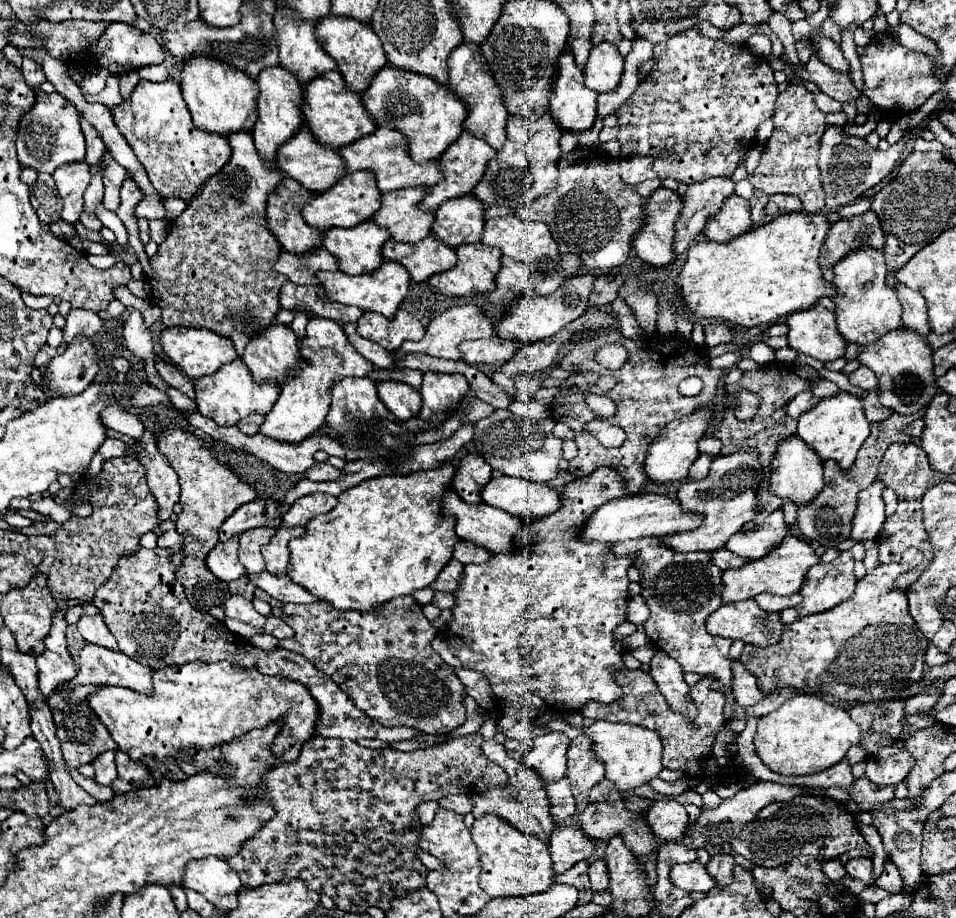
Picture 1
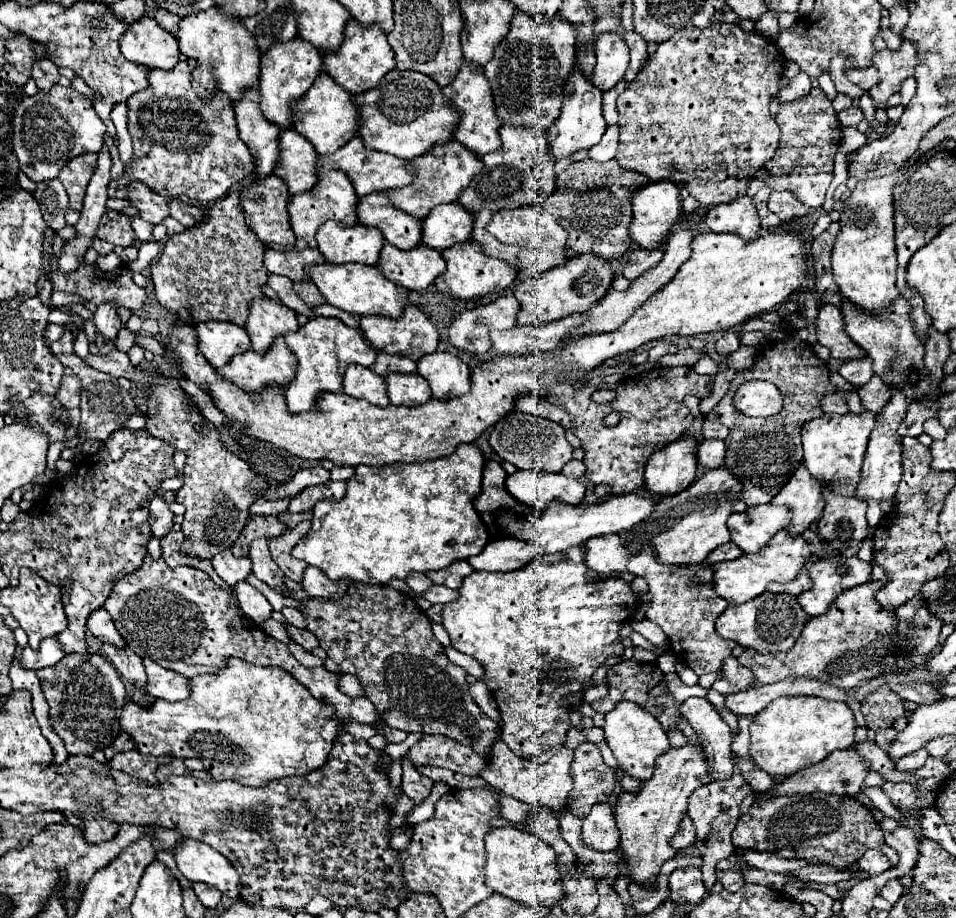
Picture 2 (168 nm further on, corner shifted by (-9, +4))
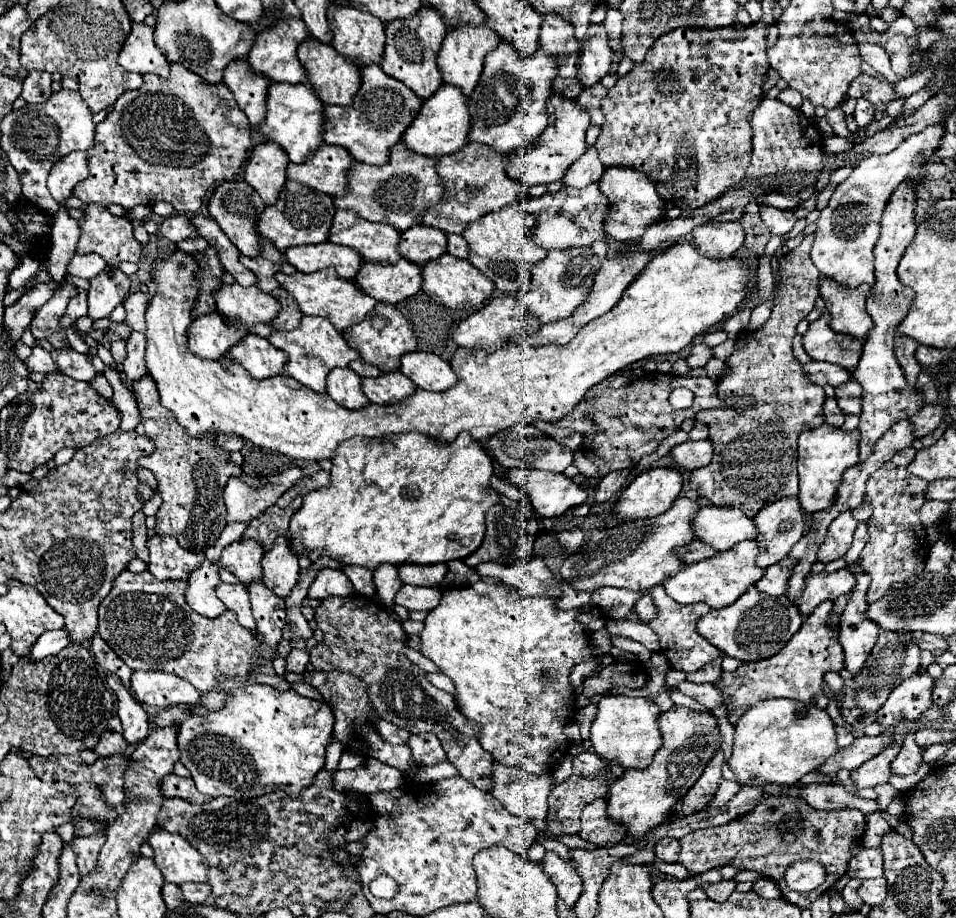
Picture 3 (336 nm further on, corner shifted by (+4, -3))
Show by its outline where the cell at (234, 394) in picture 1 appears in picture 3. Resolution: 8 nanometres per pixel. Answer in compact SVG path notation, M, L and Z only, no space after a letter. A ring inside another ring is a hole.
M246 335L226 353L226 361L222 361L222 365L230 365L230 361L238 361L252 377L274 377L282 375L286 353L260 335Z

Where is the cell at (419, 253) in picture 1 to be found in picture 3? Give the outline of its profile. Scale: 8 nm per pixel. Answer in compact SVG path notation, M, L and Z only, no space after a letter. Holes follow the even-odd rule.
M400 259L396 265L378 265L366 261L354 281L362 291L366 291L366 295L382 303L396 305L420 291L422 269L408 259Z

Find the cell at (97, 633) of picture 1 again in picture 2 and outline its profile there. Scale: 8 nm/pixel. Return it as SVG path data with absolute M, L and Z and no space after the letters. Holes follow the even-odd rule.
M103 644L103 652L111 660L115 670L123 678L127 678L131 684L135 684L139 688L143 688L147 684L147 674L145 674L145 668L141 664L141 658L131 648L125 646L123 650L115 650L113 646Z

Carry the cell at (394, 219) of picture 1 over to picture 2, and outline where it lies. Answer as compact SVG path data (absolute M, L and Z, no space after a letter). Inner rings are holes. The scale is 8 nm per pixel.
M385 192L359 198L357 220L361 226L379 228L383 238L399 250L411 250L421 242L421 220L397 210Z

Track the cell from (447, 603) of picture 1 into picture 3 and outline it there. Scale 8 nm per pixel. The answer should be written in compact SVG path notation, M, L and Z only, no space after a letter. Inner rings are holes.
M404 585L396 595L396 603L406 607L408 611L432 611L434 607L438 607L440 597L442 591L436 587Z

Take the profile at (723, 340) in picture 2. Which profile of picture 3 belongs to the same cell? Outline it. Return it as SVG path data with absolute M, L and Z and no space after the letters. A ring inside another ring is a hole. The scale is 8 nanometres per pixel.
M698 343L698 345L692 347L692 353L688 357L688 365L690 367L704 367L712 357L714 357L712 347L708 347L704 343Z

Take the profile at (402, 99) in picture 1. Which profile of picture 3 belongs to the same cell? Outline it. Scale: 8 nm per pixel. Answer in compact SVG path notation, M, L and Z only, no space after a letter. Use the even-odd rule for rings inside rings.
M368 65L362 69L362 87L358 89L352 105L326 105L324 141L350 149L356 161L368 165L386 165L390 159L390 149L402 139L402 133L420 113L420 107L422 101L418 101L412 89L386 75L378 65Z

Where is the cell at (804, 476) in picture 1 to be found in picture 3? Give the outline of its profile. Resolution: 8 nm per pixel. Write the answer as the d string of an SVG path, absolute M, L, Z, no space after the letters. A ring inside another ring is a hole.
M782 497L770 505L764 505L754 517L758 527L758 565L770 567L784 559L794 543L804 535L806 511L802 509L798 497Z

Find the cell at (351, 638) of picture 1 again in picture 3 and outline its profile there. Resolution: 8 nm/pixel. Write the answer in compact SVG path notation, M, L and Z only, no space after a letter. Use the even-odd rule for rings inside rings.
M356 593L350 597L326 597L316 607L314 621L324 633L324 641L310 649L310 663L316 671L354 673L354 677L366 683L366 693L370 693L374 713L378 713L380 719L414 735L436 735L460 777L468 779L482 791L490 791L490 765L494 759L482 749L482 745L478 745L478 725L466 721L466 717L458 713L454 697L436 689L428 681L426 671L406 657L408 635L384 603Z

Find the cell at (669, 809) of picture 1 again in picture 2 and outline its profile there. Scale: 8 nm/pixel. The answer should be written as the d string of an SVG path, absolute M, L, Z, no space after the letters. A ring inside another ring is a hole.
M685 818L681 822L679 832L671 838L671 846L675 850L683 850L683 848L689 848L693 844L695 844L695 826L691 826L691 818Z

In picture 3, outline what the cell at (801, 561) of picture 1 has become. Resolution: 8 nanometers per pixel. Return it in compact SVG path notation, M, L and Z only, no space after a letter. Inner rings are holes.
M742 541L734 545L734 549L722 551L712 559L706 559L694 565L684 565L674 577L666 579L666 583L662 585L666 593L678 603L706 603L708 607L718 609L718 607L734 603L740 595L748 591L748 587L756 585L756 581L764 577L766 569L756 565L758 553L760 549L756 541Z

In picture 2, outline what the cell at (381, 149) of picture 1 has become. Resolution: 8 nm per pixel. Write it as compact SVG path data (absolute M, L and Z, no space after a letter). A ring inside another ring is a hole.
M359 136L351 138L343 148L339 148L333 154L325 154L325 156L317 156L317 170L321 168L333 168L333 170L341 170L345 172L355 188L355 194L361 198L365 194L371 192L379 192L379 190L391 190L391 188L401 188L407 186L415 180L413 172L405 170L405 160L385 154L385 152L377 152L377 150L367 150L367 146L363 144L363 140L359 140Z

